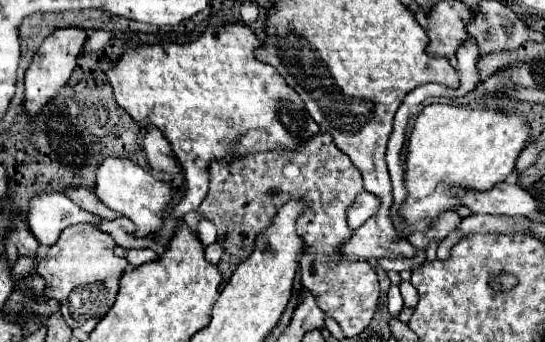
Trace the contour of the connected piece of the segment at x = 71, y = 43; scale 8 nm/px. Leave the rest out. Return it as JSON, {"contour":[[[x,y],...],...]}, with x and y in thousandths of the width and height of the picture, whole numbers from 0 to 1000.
{"contour":[[[141,79],[108,85],[79,120],[79,132],[61,167],[57,196],[46,213],[46,325],[57,348],[64,348],[75,330],[75,319],[108,278],[108,260],[119,254],[141,190],[141,167],[149,161],[152,126],[156,126],[156,91]]]}

